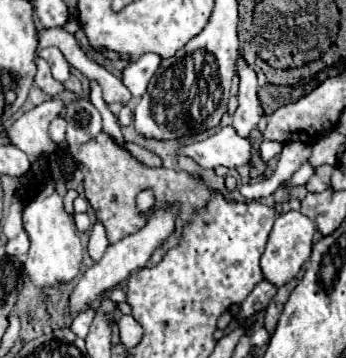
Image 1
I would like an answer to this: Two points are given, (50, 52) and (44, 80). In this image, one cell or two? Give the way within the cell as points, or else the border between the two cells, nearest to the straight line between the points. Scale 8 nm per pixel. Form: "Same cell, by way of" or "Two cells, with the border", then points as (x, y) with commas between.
Two cells, with the border (37, 55), (39, 57), (42, 57), (45, 61), (47, 61), (51, 73), (53, 74), (53, 77), (57, 81), (59, 81), (59, 83), (63, 84)

